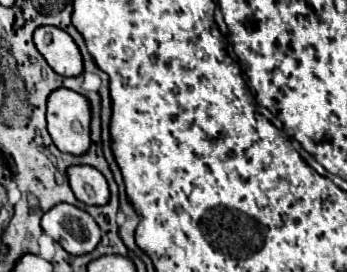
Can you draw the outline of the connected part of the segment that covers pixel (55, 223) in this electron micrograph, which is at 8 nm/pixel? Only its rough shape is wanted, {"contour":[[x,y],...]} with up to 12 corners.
{"contour":[[68,203],[42,217],[42,231],[70,255],[94,251],[96,221]]}

